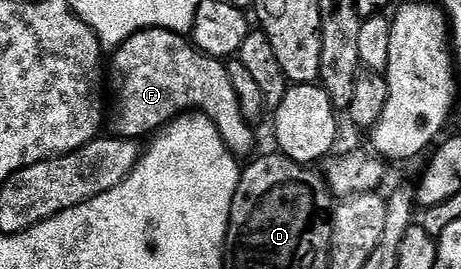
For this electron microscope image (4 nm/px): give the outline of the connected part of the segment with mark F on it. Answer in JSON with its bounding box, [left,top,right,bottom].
[106,28,253,152]

